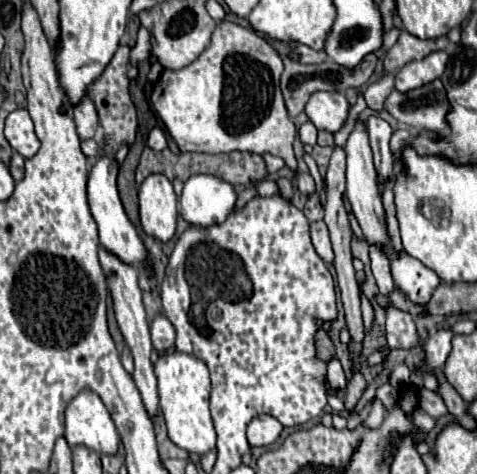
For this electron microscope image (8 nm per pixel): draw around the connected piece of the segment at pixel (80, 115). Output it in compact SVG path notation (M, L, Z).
M85 96L85 98L81 100L81 104L73 108L73 112L75 112L77 134L81 136L81 140L93 138L95 128L97 128L97 112L95 112L95 106L91 104L91 98Z

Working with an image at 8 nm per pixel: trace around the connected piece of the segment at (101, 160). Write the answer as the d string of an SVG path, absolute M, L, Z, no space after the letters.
M113 154L99 156L97 162L91 166L89 178L87 178L89 208L91 208L91 214L93 214L93 218L97 222L97 228L99 228L101 246L107 248L109 252L117 254L127 264L139 264L139 262L143 262L147 258L147 252L145 252L145 246L143 246L143 242L141 242L135 226L127 218L121 200L119 200L119 192L117 192L117 170L119 170L119 164L113 158Z

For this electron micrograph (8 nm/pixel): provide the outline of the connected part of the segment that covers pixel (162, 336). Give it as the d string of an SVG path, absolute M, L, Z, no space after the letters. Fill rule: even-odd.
M157 314L149 328L151 328L153 346L155 346L157 352L165 352L167 348L173 346L173 342L175 342L175 328L163 314Z

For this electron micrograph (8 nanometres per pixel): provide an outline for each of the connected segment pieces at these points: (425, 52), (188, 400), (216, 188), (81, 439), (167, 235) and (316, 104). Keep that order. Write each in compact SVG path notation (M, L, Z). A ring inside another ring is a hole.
M401 32L395 46L389 48L385 56L385 72L397 72L401 66L405 66L411 60L421 60L429 56L431 52L445 50L449 46L449 38L441 36L437 40L419 40L417 36L411 36L409 32Z
M183 352L161 354L155 362L155 376L159 382L159 404L167 422L167 432L173 444L187 452L205 454L215 448L215 430L211 422L209 397L211 391L210 373L207 366Z
M209 174L191 176L185 182L179 206L181 216L195 226L223 224L235 212L237 192L229 182L221 182Z
M81 390L65 410L65 440L73 446L87 446L99 454L115 454L119 434L103 400L93 390Z
M151 174L139 188L141 228L159 242L169 242L177 228L177 196L163 174Z
M315 92L311 94L305 112L317 130L337 132L347 120L349 102L341 92Z

